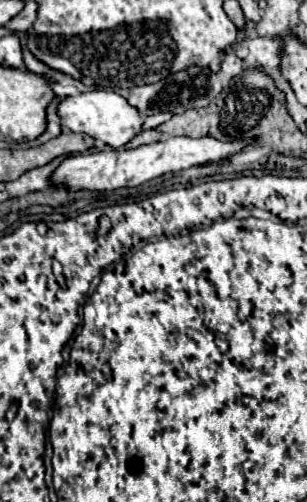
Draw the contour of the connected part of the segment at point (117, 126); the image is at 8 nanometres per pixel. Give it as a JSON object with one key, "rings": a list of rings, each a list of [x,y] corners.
{"rings":[[[91,90],[79,96],[71,96],[65,98],[59,104],[59,116],[61,116],[61,124],[73,132],[83,132],[93,136],[95,140],[101,140],[105,144],[109,144],[111,148],[121,148],[127,142],[131,142],[137,134],[141,134],[143,130],[143,116],[141,112],[137,112],[137,108],[133,108],[121,94],[113,92],[113,90]]]}

